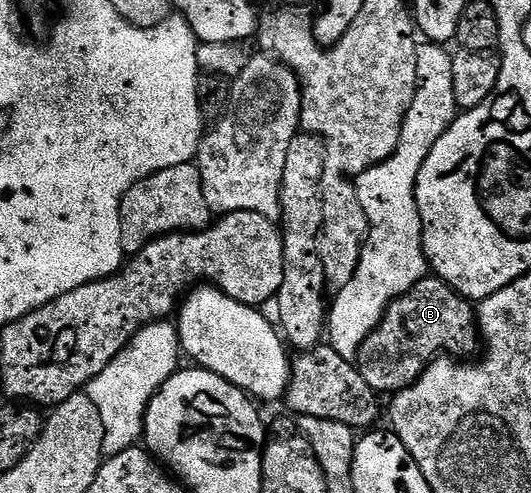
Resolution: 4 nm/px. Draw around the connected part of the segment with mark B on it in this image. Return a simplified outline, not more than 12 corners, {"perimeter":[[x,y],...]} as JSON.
{"perimeter":[[428,275],[364,340],[377,394],[481,345],[473,302]]}

